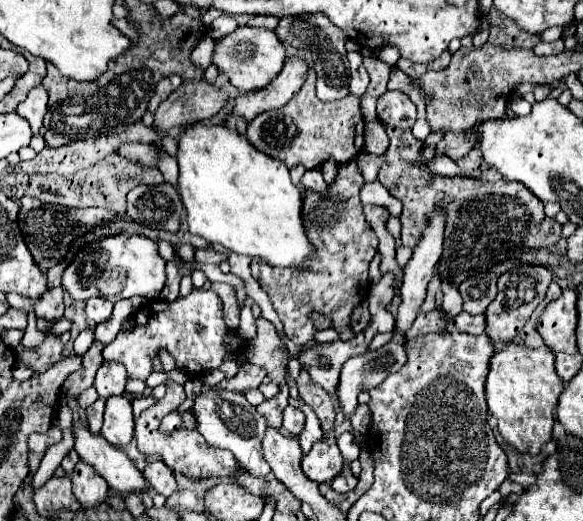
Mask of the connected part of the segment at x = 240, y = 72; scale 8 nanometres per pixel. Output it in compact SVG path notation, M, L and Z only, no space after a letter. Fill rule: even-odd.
M239 27L231 35L215 41L215 53L213 63L219 67L221 73L225 73L233 87L237 87L241 93L259 91L267 87L267 83L273 81L283 69L283 63L287 59L287 51L279 37L265 29L265 27Z

